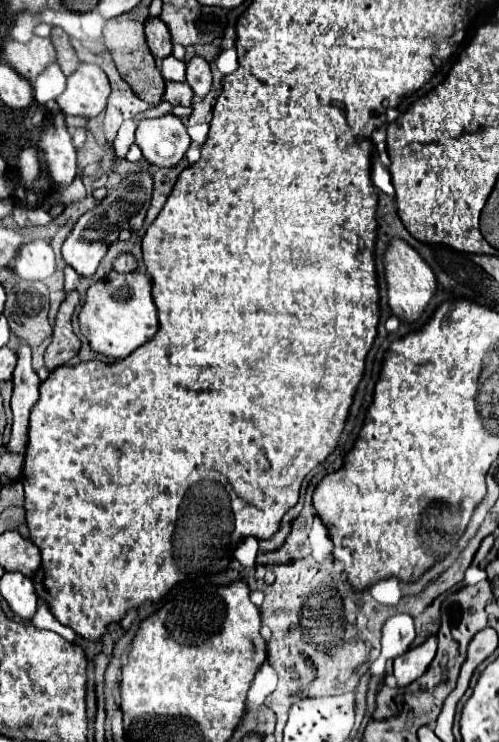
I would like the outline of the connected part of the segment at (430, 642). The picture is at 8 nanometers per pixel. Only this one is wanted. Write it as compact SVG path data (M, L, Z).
M432 634L426 642L422 642L414 650L408 650L406 654L398 656L394 660L394 676L398 686L408 686L416 678L420 678L434 660L434 654L436 654L436 636Z

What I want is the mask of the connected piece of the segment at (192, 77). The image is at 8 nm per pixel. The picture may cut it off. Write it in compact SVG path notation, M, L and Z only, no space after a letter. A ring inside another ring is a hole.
M194 56L186 64L186 82L194 90L196 98L204 98L210 92L210 88L212 88L212 72L210 72L210 66L208 66L208 62L204 58Z

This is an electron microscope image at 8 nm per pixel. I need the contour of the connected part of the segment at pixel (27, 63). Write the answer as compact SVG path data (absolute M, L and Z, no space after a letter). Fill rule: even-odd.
M32 36L28 42L16 42L8 40L2 50L4 62L14 68L22 78L36 80L44 68L56 60L56 50L52 46L50 38Z

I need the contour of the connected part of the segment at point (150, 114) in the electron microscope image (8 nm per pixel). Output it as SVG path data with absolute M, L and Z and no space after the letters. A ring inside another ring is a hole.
M162 100L158 105L156 105L153 109L147 110L143 113L140 113L135 116L134 120L136 122L146 119L146 118L158 118L163 116L164 114L170 113L172 111L172 106L170 103Z

